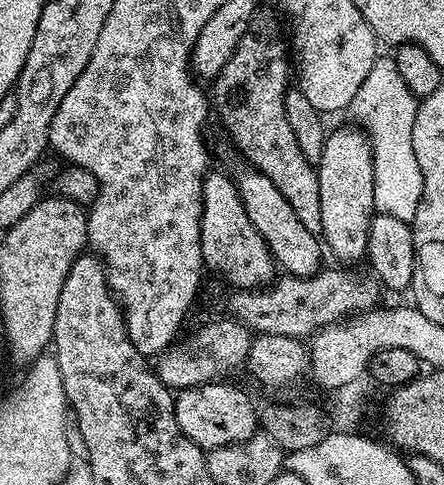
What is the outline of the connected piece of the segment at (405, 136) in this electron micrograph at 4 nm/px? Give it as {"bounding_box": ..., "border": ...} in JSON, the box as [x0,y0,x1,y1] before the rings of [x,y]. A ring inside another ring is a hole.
{"bounding_box":[349,57,423,223],"border":[[[391,57],[376,58],[373,69],[369,69],[369,77],[365,77],[365,81],[361,81],[361,89],[357,89],[357,95],[353,97],[349,106],[349,113],[356,119],[354,122],[362,128],[367,140],[371,142],[375,210],[389,217],[397,217],[406,223],[410,223],[417,213],[417,205],[421,201],[423,192],[421,165],[417,165],[417,153],[413,153],[413,121],[418,108],[416,95],[409,89],[405,77],[401,77],[394,58]]]}

